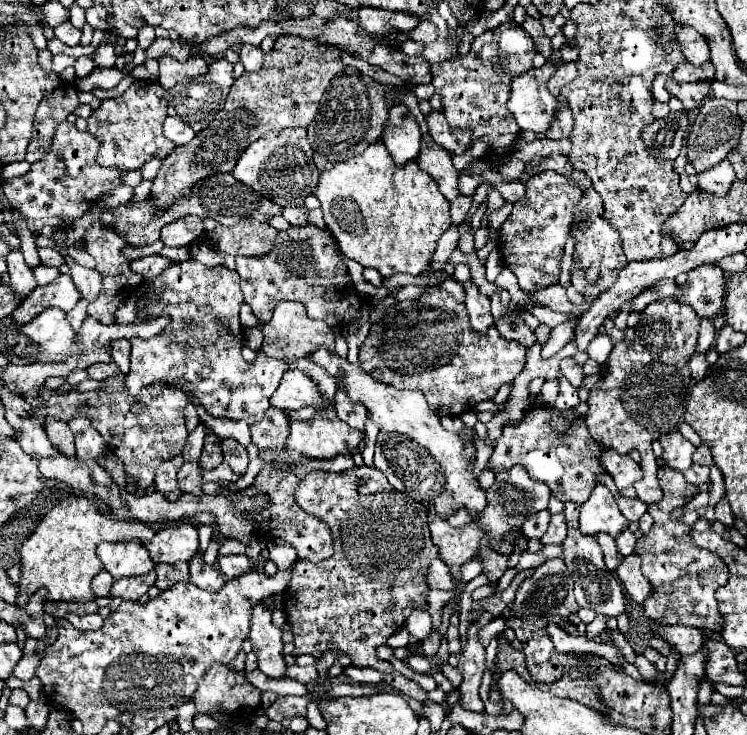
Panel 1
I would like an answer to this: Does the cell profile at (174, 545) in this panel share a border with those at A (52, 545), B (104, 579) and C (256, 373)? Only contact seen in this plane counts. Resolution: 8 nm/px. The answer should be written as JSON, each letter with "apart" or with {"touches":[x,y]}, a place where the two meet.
{"A":{"touches":[151,538]},"B":"apart","C":"apart"}

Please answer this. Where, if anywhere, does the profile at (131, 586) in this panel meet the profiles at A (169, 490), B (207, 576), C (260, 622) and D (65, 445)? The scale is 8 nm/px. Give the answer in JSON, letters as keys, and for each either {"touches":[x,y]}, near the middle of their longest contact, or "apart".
{"A":"apart","B":"apart","C":"apart","D":"apart"}

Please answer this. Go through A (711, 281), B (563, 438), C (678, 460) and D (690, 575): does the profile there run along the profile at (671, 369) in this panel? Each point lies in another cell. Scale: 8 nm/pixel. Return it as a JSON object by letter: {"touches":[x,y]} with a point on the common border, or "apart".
{"A":{"touches":[690,306]},"B":{"touches":[594,439]},"C":{"touches":[666,433]},"D":{"touches":[661,489]}}

